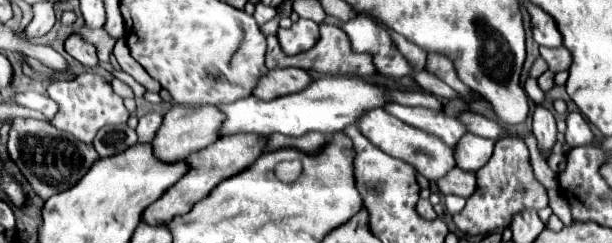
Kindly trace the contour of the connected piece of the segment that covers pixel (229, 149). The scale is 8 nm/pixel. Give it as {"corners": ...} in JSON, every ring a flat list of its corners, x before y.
{"corners":[[233,134,233,136,221,136,211,146,207,146,199,152,193,152,189,156,189,166,193,166,193,170,189,170,189,174,185,174,185,178,181,178,181,182,177,182,177,186,173,186,173,190,167,190,165,198,161,198,161,202,153,202,153,206,149,206,149,210,145,210,143,222,169,222,175,216,189,212,219,182,223,182,223,180,235,176,237,172,245,170,247,166,251,166,263,154,265,144,267,144,267,138,263,138,259,134]]}

